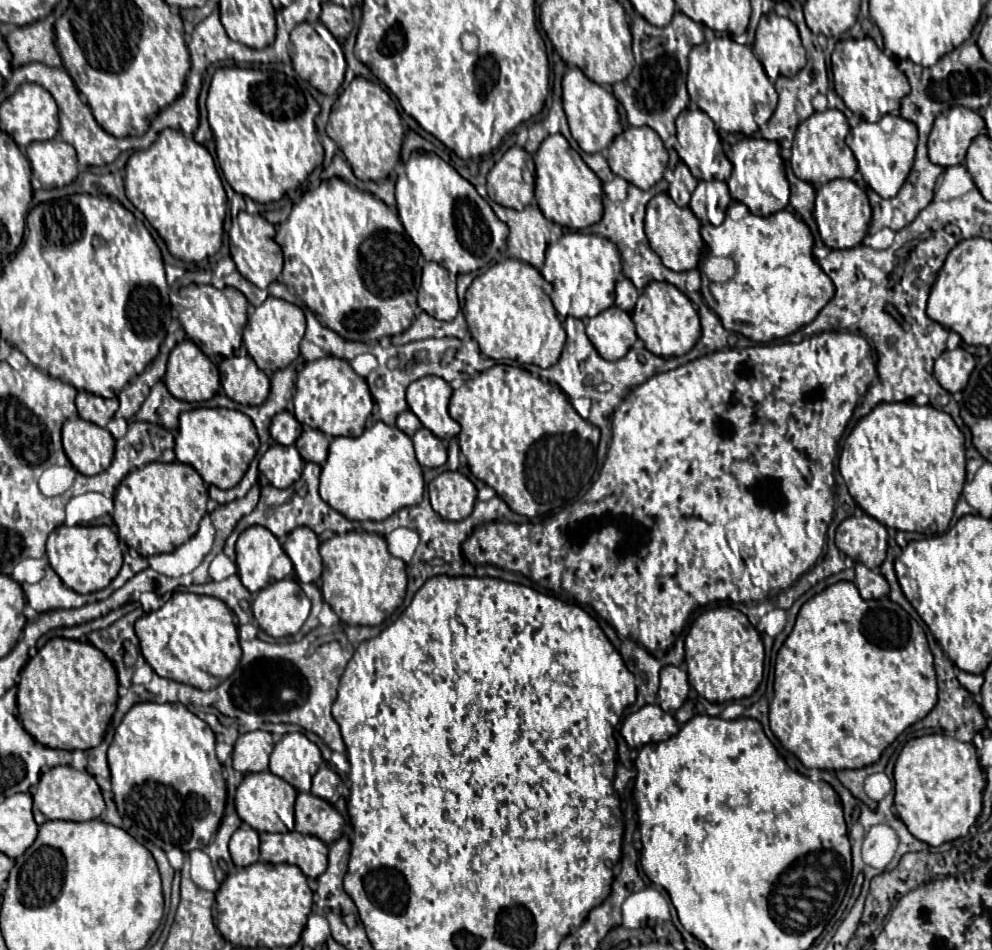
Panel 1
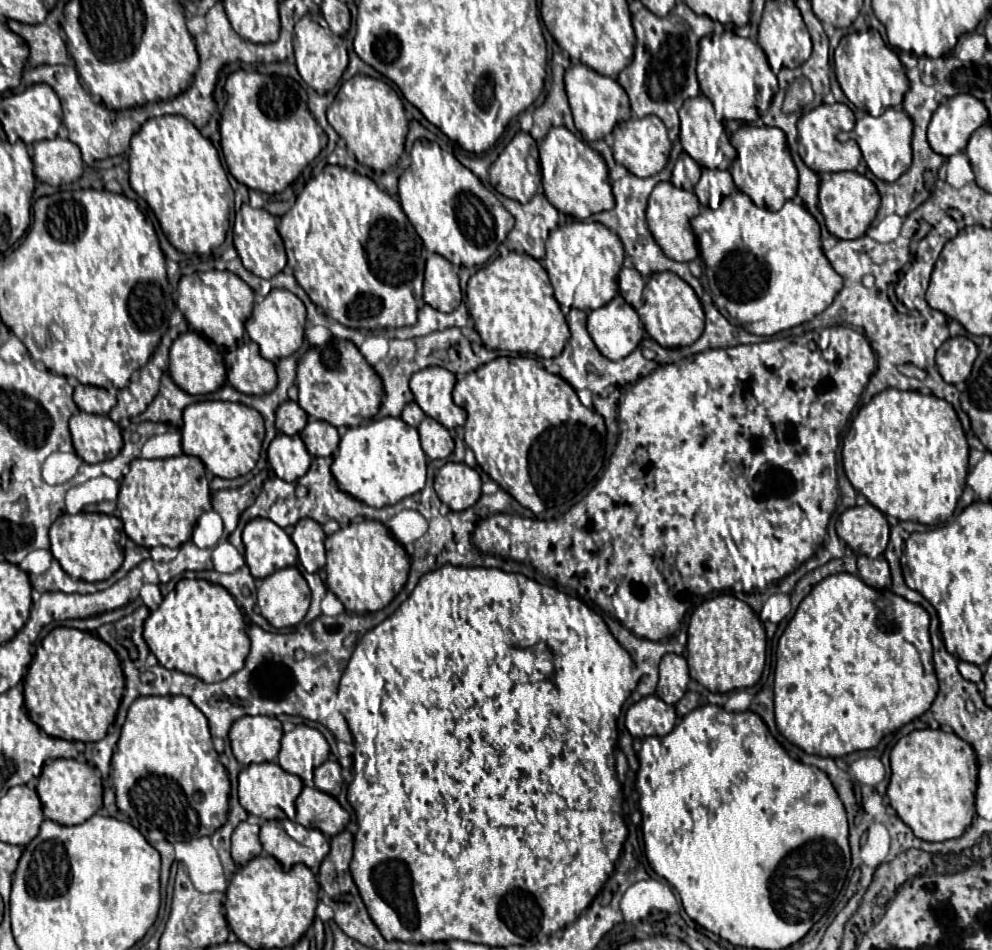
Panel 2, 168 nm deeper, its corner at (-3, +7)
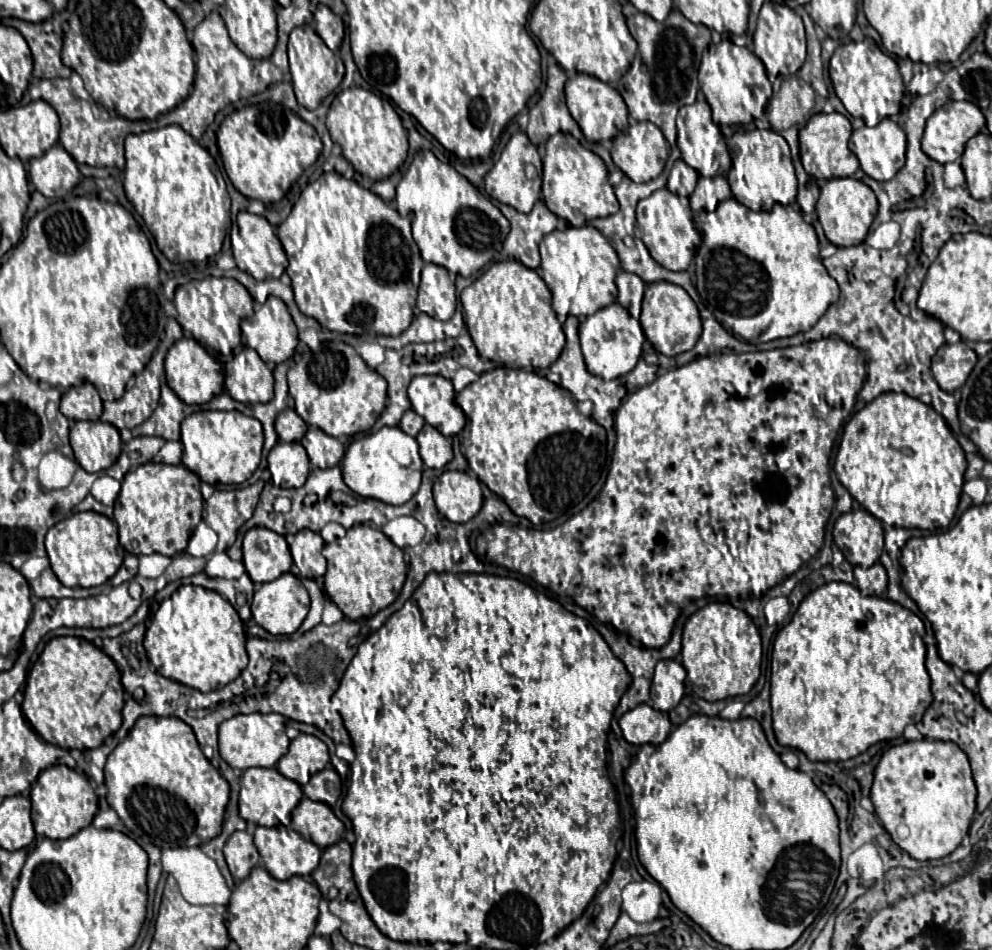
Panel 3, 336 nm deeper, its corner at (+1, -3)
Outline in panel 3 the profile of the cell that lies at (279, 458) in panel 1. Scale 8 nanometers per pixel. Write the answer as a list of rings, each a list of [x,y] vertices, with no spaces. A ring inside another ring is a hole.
[[[277,442],[271,448],[267,462],[273,484],[279,488],[301,488],[311,470],[307,452],[299,442]]]

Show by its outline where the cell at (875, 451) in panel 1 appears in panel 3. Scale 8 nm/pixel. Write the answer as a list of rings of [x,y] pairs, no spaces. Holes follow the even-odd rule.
[[[895,392],[881,394],[863,410],[853,414],[843,428],[843,438],[833,464],[839,482],[877,520],[889,526],[919,528],[929,532],[945,532],[949,528],[959,504],[965,468],[965,452],[953,438],[945,418],[921,400]]]

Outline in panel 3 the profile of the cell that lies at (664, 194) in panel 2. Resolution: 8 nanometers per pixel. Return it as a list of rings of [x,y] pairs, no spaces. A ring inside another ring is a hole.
[[[667,188],[655,190],[649,198],[637,204],[637,228],[639,228],[641,240],[645,242],[649,254],[663,268],[673,270],[673,272],[689,268],[695,256],[695,248],[699,244],[699,232],[695,230],[695,224],[693,224],[689,198],[671,194]]]

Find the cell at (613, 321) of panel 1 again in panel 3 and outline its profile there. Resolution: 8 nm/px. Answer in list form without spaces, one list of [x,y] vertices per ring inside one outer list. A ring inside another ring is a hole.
[[[617,302],[589,316],[579,326],[579,336],[581,336],[581,348],[587,370],[603,380],[613,380],[633,370],[633,366],[641,356],[641,346],[645,342],[641,324],[635,318],[631,318],[631,314],[627,314],[627,310]]]

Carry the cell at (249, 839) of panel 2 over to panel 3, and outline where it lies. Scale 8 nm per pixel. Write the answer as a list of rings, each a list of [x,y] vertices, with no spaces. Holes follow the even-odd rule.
[[[247,832],[231,834],[231,838],[227,840],[223,852],[225,852],[225,860],[229,864],[231,876],[237,882],[247,878],[251,868],[255,868],[259,864],[259,852],[253,844],[253,836],[247,834]]]

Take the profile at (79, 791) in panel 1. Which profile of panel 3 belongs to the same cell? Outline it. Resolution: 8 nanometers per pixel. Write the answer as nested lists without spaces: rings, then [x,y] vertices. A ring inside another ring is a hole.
[[[63,764],[51,766],[43,770],[43,774],[39,774],[39,778],[31,788],[31,804],[33,804],[31,818],[35,832],[51,840],[71,838],[81,828],[89,826],[93,822],[93,816],[97,814],[97,796],[87,776]]]

